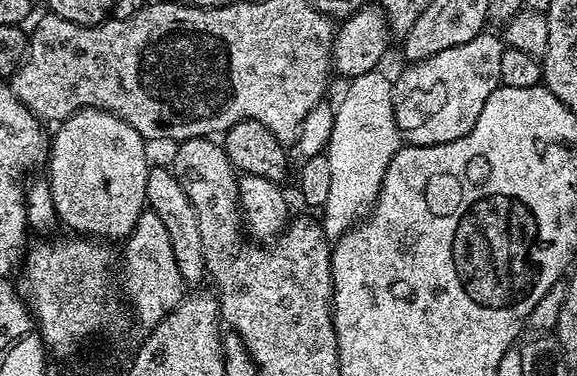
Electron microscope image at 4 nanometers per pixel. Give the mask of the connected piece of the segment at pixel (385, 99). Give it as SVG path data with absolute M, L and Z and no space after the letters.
M381 69L368 71L348 80L349 88L333 115L327 148L331 161L331 194L323 208L325 231L333 241L372 211L387 167L403 143L393 112L393 83L383 72Z

